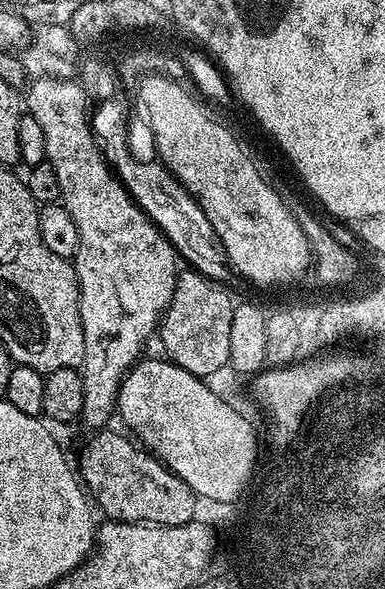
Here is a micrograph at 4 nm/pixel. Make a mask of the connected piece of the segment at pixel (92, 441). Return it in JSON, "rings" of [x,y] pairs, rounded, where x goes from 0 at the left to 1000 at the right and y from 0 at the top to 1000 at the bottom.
{"rings":[[[255,732],[234,739],[203,783],[197,776],[200,801],[242,856],[252,862],[257,857],[288,885],[374,885],[382,891],[486,891],[506,883],[512,871],[504,869],[512,868],[519,851],[499,827],[488,827],[478,813],[468,813],[444,796],[434,796],[408,774],[390,772],[382,774],[382,783],[369,783],[366,772],[358,771],[361,757],[335,740],[314,742],[306,735],[286,733]]]}

